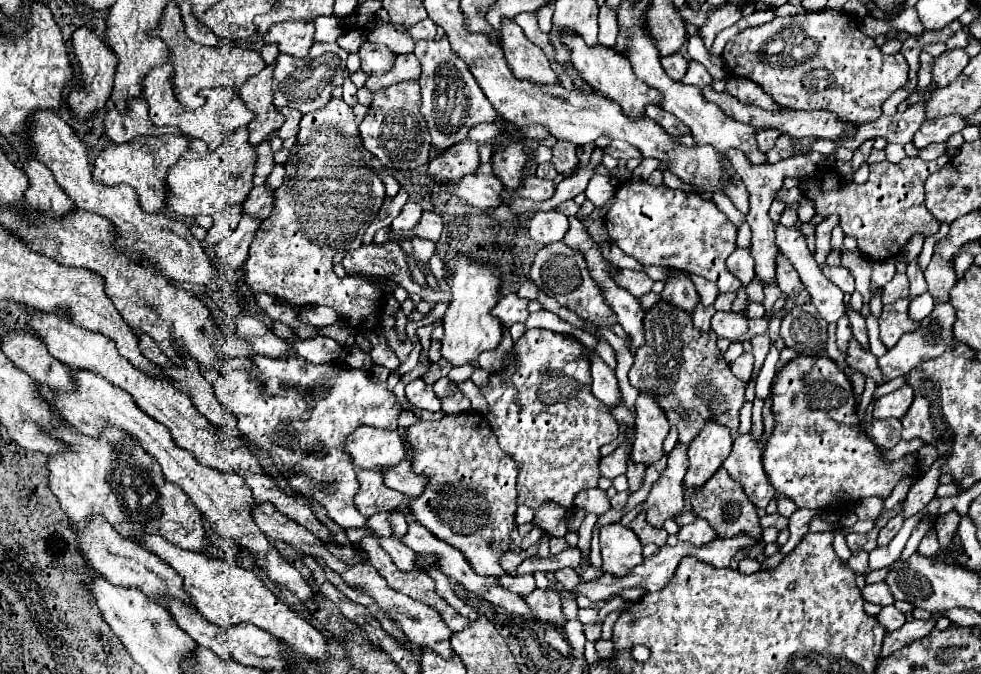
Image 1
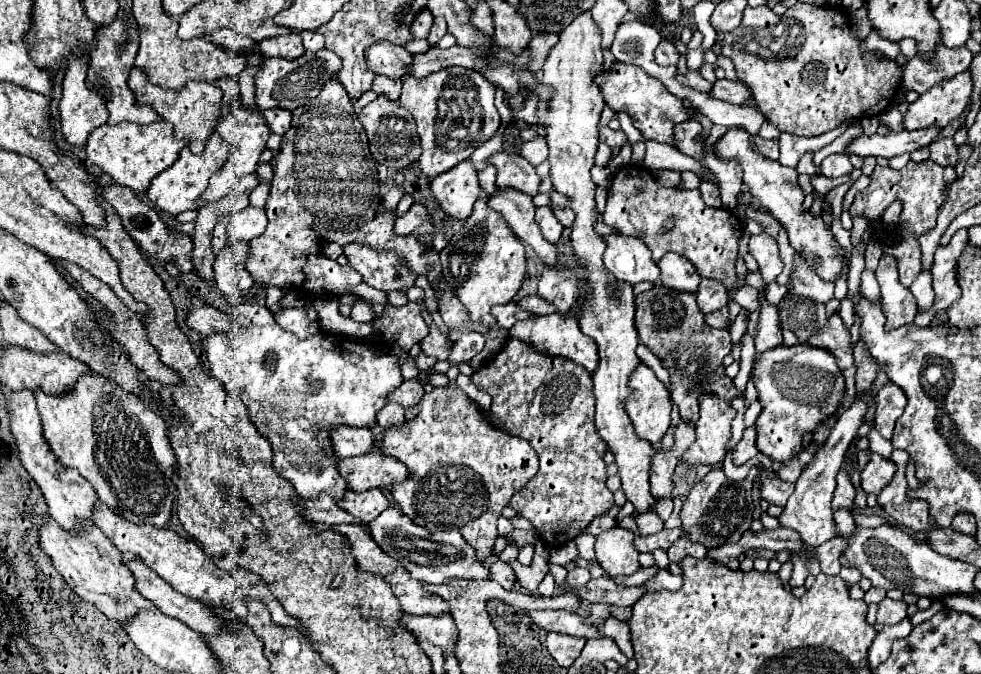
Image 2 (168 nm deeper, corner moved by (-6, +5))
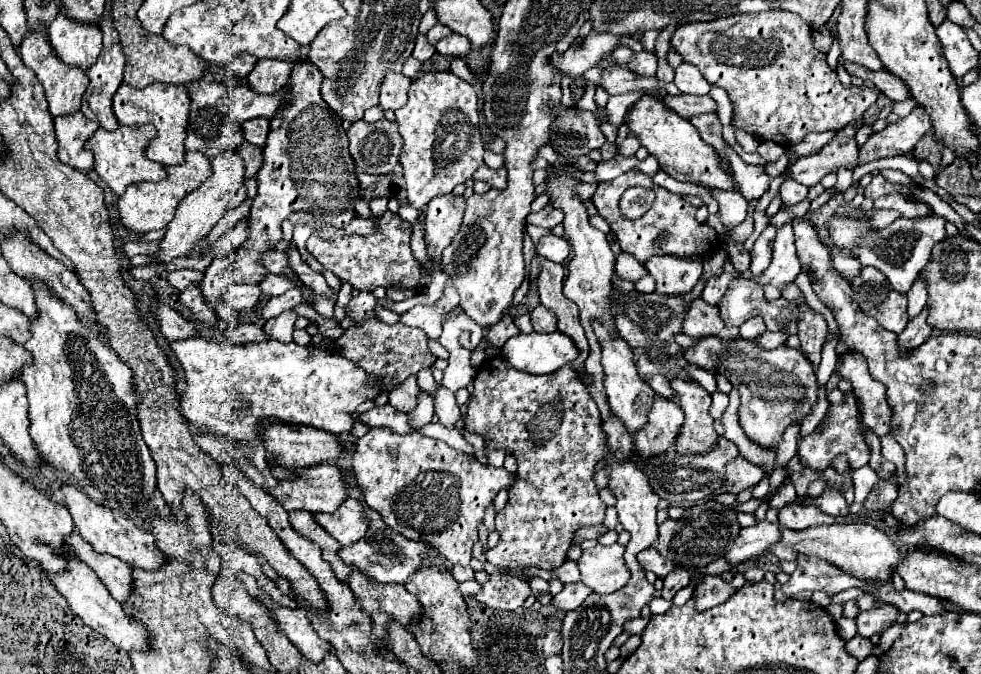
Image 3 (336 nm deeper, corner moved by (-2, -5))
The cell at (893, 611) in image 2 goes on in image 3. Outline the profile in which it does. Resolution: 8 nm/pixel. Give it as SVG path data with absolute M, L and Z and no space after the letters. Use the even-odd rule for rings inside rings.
M884 604L880 608L868 610L868 612L860 612L858 614L858 634L870 638L872 634L880 634L884 630L888 630L892 624L898 622L900 610L896 606Z

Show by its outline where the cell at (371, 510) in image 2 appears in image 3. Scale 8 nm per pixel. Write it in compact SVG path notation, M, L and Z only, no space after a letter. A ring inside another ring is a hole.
M348 498L332 514L318 512L318 514L314 514L314 518L342 546L350 546L356 540L360 540L366 534L368 524L370 524L370 518L366 516L366 504L356 498Z

